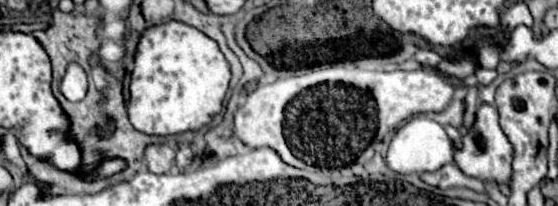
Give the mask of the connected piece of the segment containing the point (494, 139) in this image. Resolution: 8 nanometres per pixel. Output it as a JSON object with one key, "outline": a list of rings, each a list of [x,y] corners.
{"outline":[[[481,103],[475,113],[475,123],[471,129],[467,129],[465,135],[461,135],[461,147],[453,147],[453,159],[455,165],[467,175],[481,179],[491,185],[511,185],[513,177],[513,145],[499,127],[499,113],[493,105]]]}

